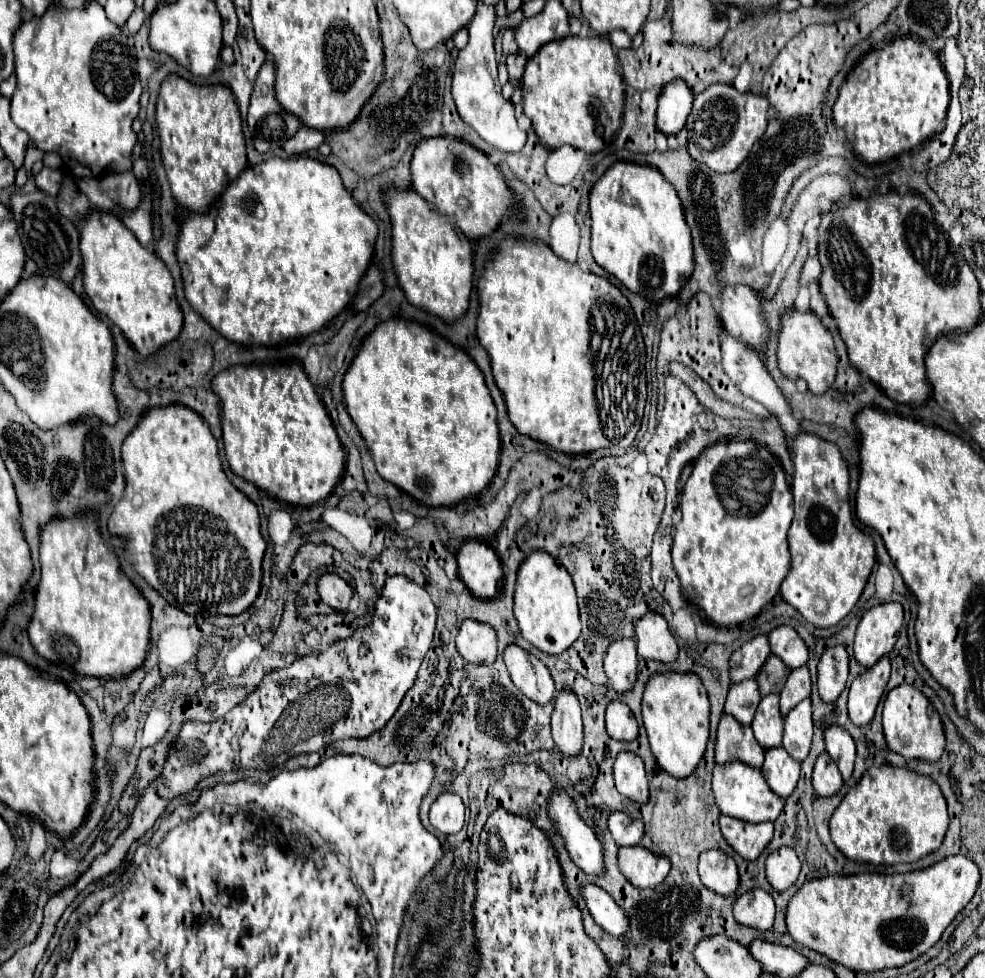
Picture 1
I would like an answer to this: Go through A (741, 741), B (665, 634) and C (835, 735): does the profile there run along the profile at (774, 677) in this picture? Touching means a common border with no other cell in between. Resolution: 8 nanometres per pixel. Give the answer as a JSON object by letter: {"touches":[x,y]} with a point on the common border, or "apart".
{"A":"apart","B":"apart","C":"apart"}

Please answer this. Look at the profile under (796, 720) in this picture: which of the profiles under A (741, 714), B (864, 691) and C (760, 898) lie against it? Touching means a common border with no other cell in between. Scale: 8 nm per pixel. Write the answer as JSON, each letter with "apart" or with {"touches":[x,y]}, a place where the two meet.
{"A":"apart","B":"apart","C":"apart"}

